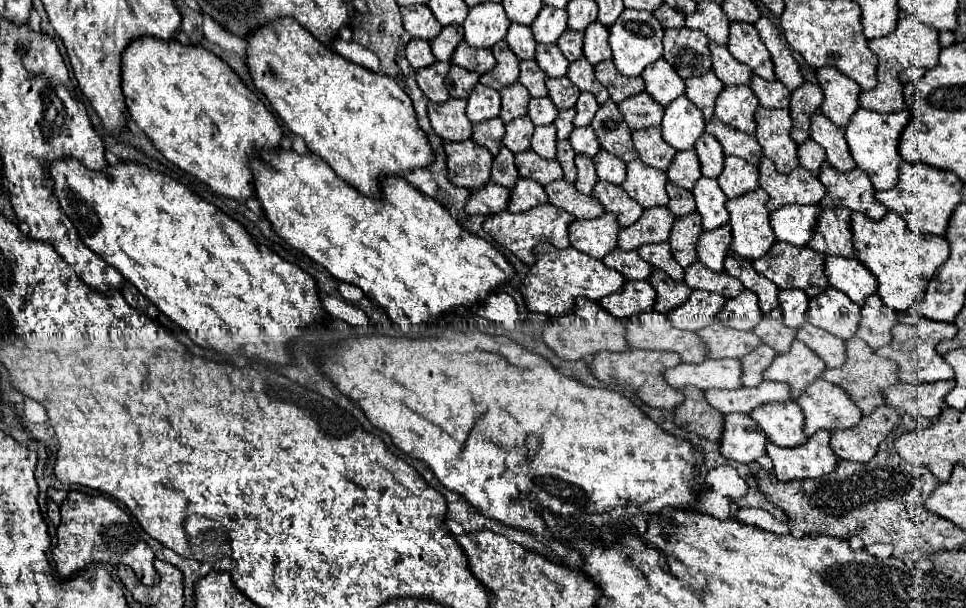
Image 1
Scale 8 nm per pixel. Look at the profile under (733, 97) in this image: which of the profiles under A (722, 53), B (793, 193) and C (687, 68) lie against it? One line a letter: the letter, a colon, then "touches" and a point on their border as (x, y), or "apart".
A: touches (736, 85)
B: apart
C: apart

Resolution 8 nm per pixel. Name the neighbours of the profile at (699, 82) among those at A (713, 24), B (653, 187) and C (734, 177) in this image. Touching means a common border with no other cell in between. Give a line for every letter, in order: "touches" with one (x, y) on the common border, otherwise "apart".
A: apart
B: apart
C: apart

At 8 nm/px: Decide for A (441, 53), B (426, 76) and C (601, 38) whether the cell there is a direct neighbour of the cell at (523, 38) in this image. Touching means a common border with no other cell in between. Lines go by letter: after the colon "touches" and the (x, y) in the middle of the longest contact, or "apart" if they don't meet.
A: apart
B: apart
C: apart

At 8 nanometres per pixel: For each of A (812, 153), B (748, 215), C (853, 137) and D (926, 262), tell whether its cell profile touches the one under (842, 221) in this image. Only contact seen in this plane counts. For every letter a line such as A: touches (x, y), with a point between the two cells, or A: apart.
A: apart
B: apart
C: apart
D: touches (852, 234)

